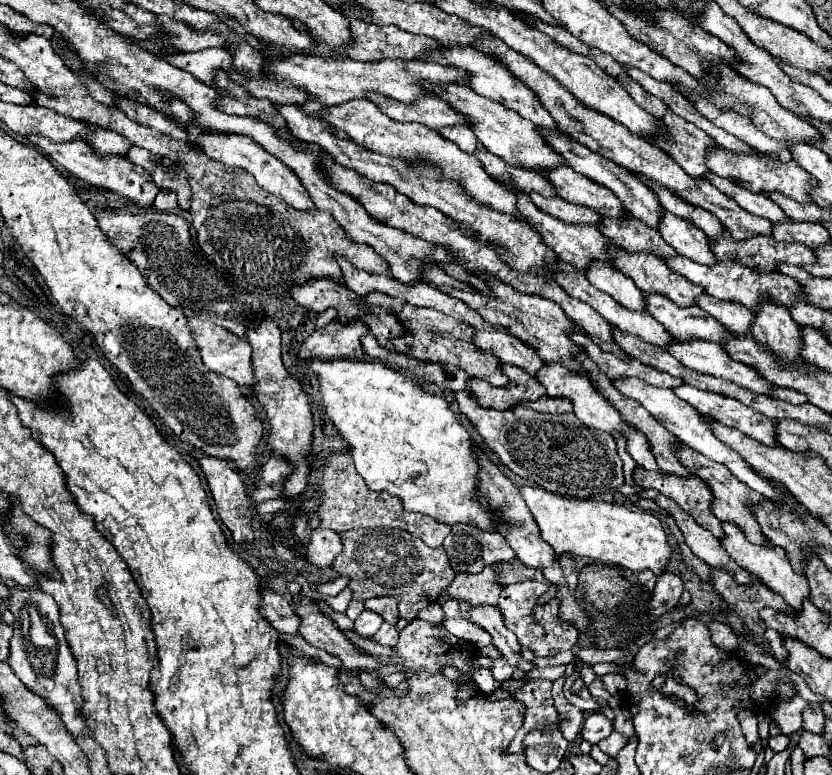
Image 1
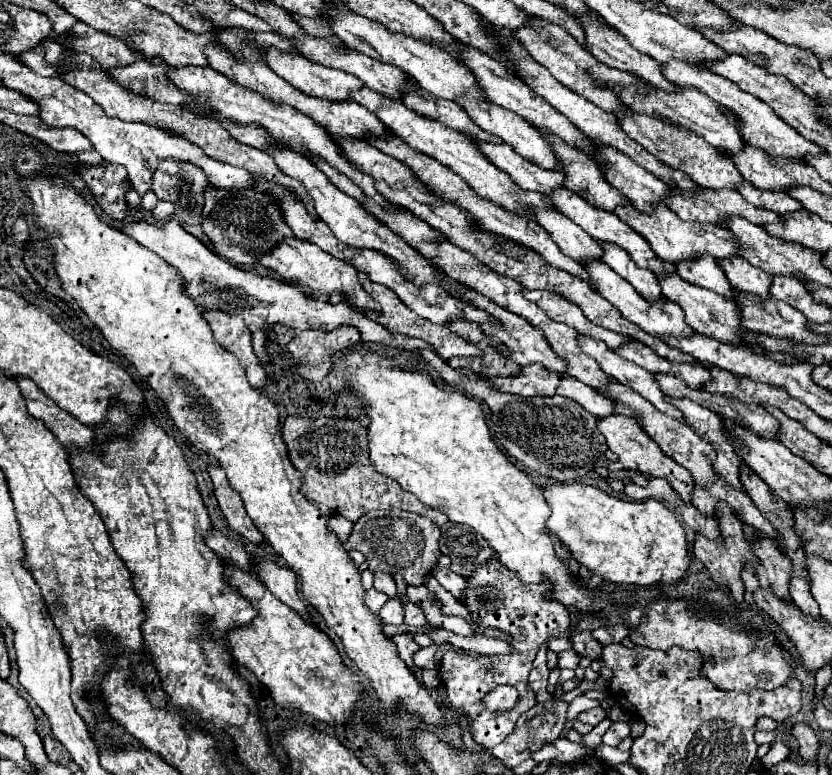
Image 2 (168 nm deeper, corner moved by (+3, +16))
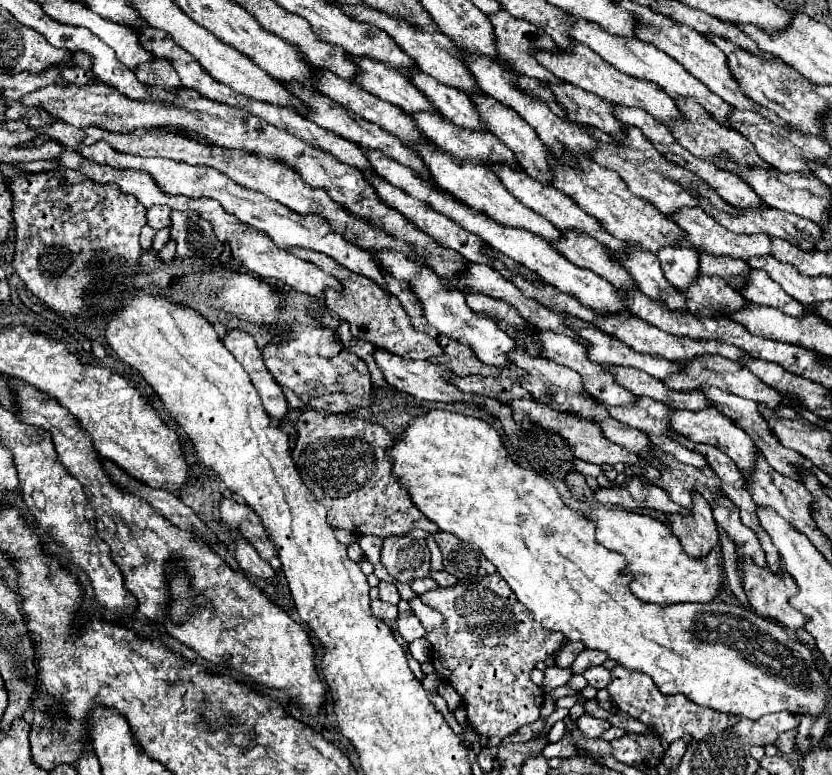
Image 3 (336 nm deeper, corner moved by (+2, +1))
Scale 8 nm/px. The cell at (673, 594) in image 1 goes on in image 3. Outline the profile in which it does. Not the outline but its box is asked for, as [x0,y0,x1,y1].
[571,649,607,675]

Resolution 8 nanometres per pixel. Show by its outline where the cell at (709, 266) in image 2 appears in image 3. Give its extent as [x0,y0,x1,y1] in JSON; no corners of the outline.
[657,247,699,291]

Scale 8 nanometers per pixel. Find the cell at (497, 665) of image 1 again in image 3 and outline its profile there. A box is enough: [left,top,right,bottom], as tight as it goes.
[409,597,443,631]

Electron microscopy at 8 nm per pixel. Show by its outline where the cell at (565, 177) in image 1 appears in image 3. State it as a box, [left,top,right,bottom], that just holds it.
[405,71,487,131]

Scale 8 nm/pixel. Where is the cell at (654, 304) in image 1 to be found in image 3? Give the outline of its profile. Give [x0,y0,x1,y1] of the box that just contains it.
[551,231,635,287]

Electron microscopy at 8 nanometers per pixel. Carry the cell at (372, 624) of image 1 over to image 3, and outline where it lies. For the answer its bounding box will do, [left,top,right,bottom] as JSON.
[371,599,397,623]

